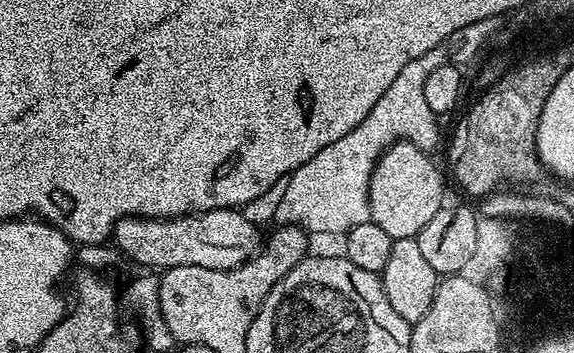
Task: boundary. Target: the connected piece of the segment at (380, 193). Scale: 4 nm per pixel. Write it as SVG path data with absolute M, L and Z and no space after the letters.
M391 144L380 156L370 178L370 219L382 226L393 240L410 240L438 214L446 181L440 177L436 164L429 153L413 144Z

